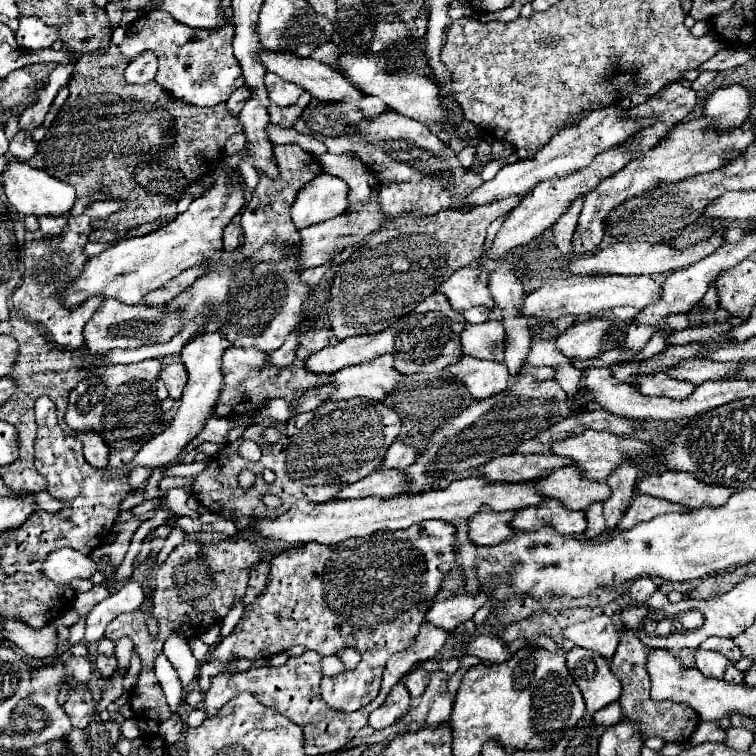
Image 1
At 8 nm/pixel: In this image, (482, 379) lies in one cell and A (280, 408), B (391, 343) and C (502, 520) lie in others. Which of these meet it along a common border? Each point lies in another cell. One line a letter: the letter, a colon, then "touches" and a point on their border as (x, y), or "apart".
A: apart
B: touches (453, 362)
C: apart

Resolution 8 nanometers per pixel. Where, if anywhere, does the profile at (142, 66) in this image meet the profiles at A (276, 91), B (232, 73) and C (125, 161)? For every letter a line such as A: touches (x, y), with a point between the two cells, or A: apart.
A: apart
B: touches (155, 56)
C: touches (133, 83)

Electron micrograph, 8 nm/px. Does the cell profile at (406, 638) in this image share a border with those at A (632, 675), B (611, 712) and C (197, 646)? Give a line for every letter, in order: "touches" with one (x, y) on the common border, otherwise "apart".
A: apart
B: apart
C: touches (207, 657)

